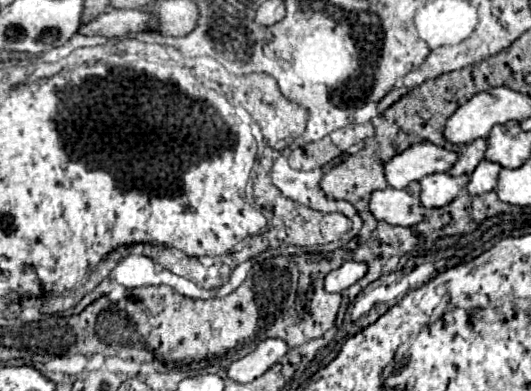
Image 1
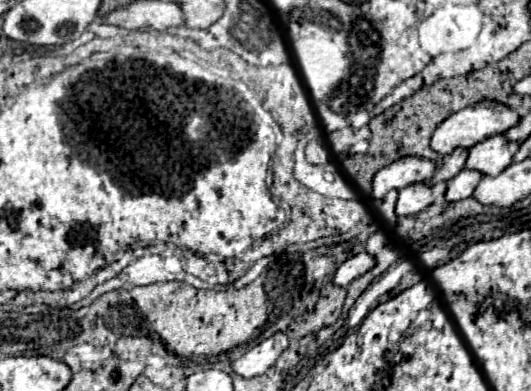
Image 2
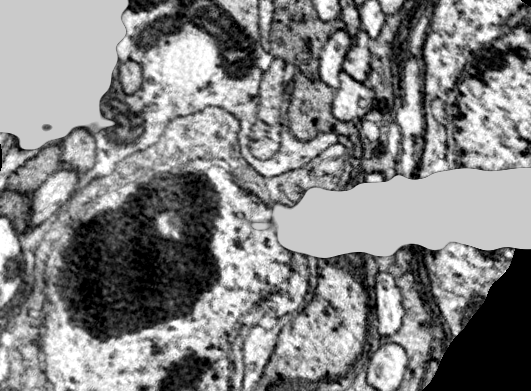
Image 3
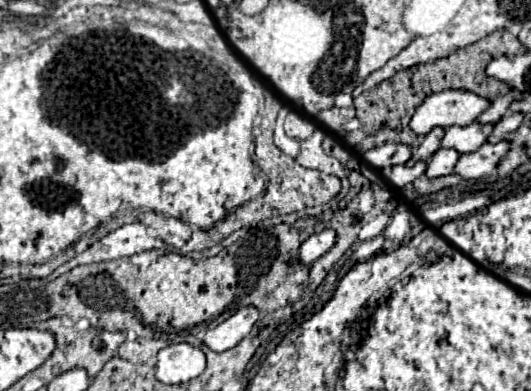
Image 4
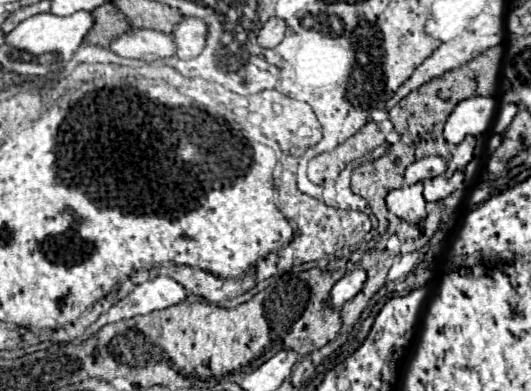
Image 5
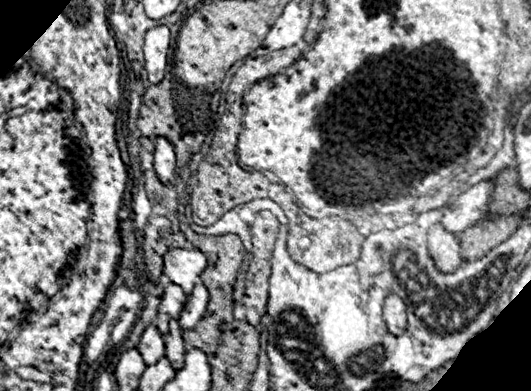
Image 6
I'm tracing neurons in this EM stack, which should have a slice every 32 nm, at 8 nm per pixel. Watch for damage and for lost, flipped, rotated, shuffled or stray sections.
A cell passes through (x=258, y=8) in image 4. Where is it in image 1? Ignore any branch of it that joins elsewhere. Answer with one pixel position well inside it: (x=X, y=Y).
(x=273, y=11)

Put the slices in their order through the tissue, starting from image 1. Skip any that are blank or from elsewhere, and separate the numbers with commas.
1, 2, 3, 4, 5, 6

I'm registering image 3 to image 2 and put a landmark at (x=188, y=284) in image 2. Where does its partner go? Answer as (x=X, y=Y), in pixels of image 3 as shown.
(x=291, y=322)

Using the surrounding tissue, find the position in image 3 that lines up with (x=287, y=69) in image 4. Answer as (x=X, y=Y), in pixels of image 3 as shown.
(x=206, y=86)

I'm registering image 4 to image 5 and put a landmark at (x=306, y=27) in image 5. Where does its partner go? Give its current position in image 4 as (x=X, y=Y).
(x=292, y=0)

